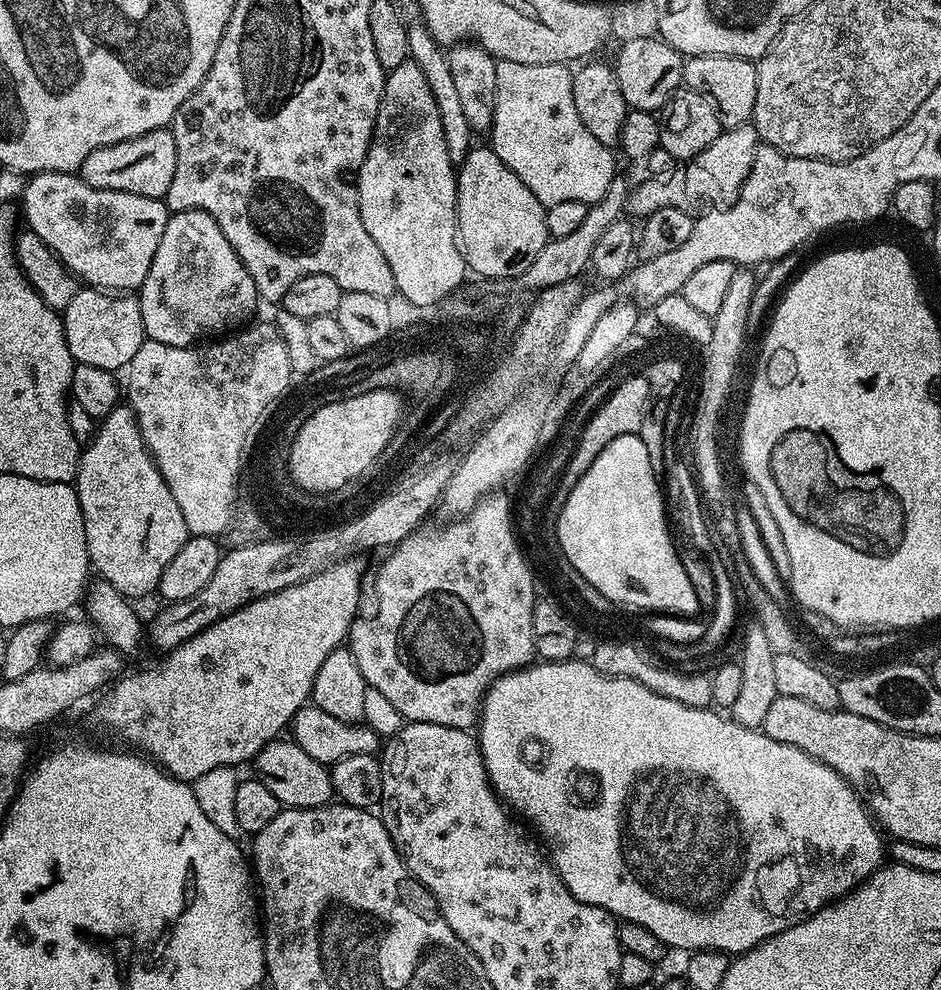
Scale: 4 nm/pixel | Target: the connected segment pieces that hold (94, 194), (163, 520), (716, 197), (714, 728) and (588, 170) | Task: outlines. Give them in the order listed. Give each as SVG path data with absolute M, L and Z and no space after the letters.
M71 172L35 173L24 191L23 204L23 223L54 250L77 281L116 294L143 286L170 215L163 199L98 190Z
M118 406L107 418L99 421L91 444L80 453L80 469L76 472L74 487L82 506L86 550L95 575L127 598L155 593L160 587L162 570L166 570L170 558L182 550L190 533L186 518L182 518L182 509L178 502L174 502L174 494L170 494L170 486L166 486L158 466L152 461L131 408Z
M751 123L721 131L718 138L688 163L670 175L648 176L628 193L627 213L633 217L646 218L659 209L681 210L690 217L697 217L733 205L745 184L754 158L760 147L759 136Z
M580 658L536 662L529 667L519 668L517 672L507 672L506 675L499 676L488 688L487 694L484 695L484 702L480 705L479 728L480 753L484 759L484 769L488 775L488 780L492 783L492 788L513 813L521 812L521 814L516 814L523 817L533 829L536 827L540 831L541 837L539 836L539 839L546 845L550 863L555 868L556 873L562 878L564 885L570 890L570 894L574 894L574 898L578 898L578 902L586 902L590 906L598 906L602 910L606 910L611 916L615 916L617 921L642 926L647 932L654 934L654 938L658 938L669 949L681 948L684 954L701 952L702 950L714 950L715 952L727 952L729 954L749 952L750 949L757 948L764 940L769 940L774 934L782 934L782 930L786 930L790 926L810 918L824 905L831 904L833 900L838 900L842 896L847 896L849 892L853 892L865 880L870 879L886 860L886 840L876 821L873 820L872 813L865 808L864 801L856 795L853 788L828 764L822 763L821 760L815 760L810 754L806 754L786 742L774 742L774 738L767 736L763 730L742 726L727 715L721 714L711 707L695 708L694 706L682 706L682 702L674 702L670 698L662 698L662 694L654 694L654 690L650 690L630 678L604 676L598 670L594 670L591 663L584 661L583 664Z
M505 60L497 63L498 82L496 83L496 101L494 102L494 122L490 129L490 146L494 150L494 154L498 154L498 158L502 158L502 162L506 162L506 166L510 170L514 170L514 174L518 174L518 178L522 178L522 182L526 182L526 190L530 190L530 194L534 194L534 198L538 198L538 202L544 205L545 209L554 206L554 202L582 202L589 206L596 204L603 195L608 191L611 180L618 176L616 170L616 160L612 157L613 149L609 145L598 142L598 138L594 138L594 134L590 134L590 130L586 130L582 118L578 118L578 106L574 106L574 90L572 89L572 72L563 64L527 64L526 62L506 62Z

